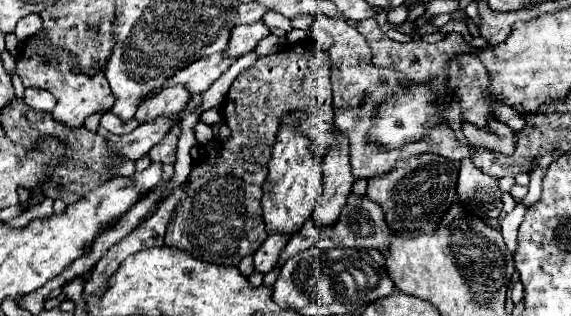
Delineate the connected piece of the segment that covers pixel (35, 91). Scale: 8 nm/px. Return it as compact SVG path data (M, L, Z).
M26 88L26 96L24 102L34 110L34 112L44 112L44 114L52 114L54 106L56 106L56 98L50 92L44 92L40 88Z

